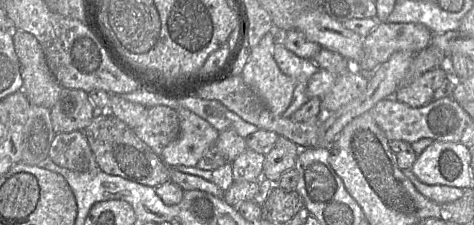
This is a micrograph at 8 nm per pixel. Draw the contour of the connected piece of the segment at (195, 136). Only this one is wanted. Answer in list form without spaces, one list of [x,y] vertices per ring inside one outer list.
[[[177,108],[176,112],[180,121],[179,136],[162,150],[160,157],[169,167],[196,167],[204,153],[214,146],[219,132],[187,108]]]

